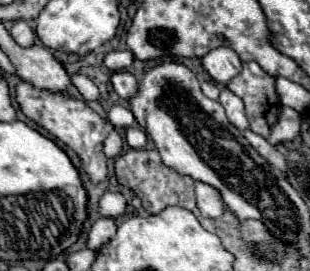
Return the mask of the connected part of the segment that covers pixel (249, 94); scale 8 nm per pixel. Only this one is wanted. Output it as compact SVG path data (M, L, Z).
M243 62L243 70L227 82L227 88L245 102L245 112L251 124L249 128L267 138L281 110L275 78L265 74L259 64Z

